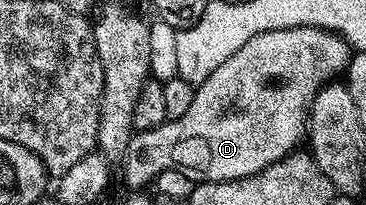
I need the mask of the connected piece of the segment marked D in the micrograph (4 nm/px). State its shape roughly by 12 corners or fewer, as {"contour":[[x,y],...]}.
{"contour":[[318,26],[250,36],[183,116],[133,133],[132,188],[166,168],[254,176],[293,153],[348,69]]}

